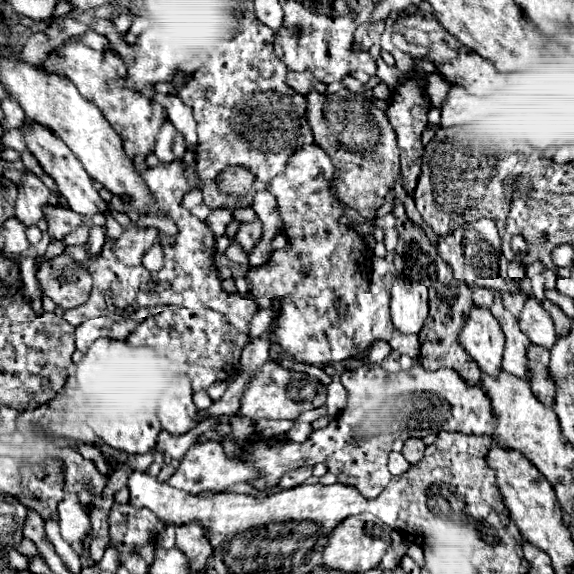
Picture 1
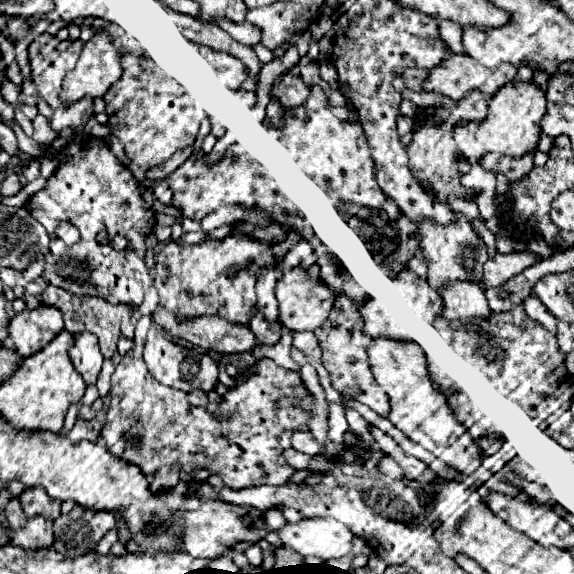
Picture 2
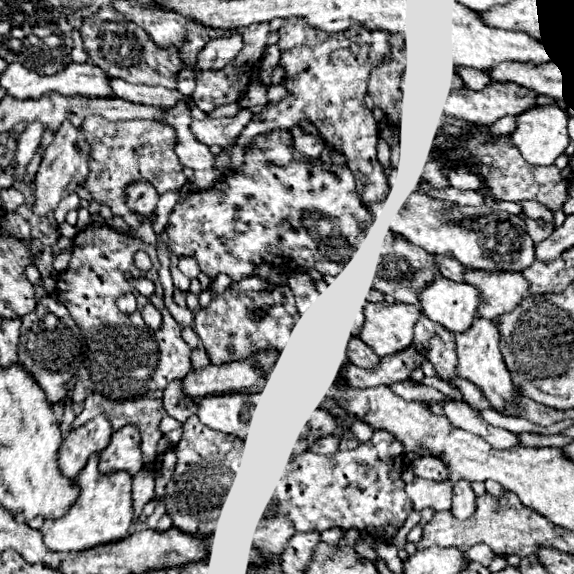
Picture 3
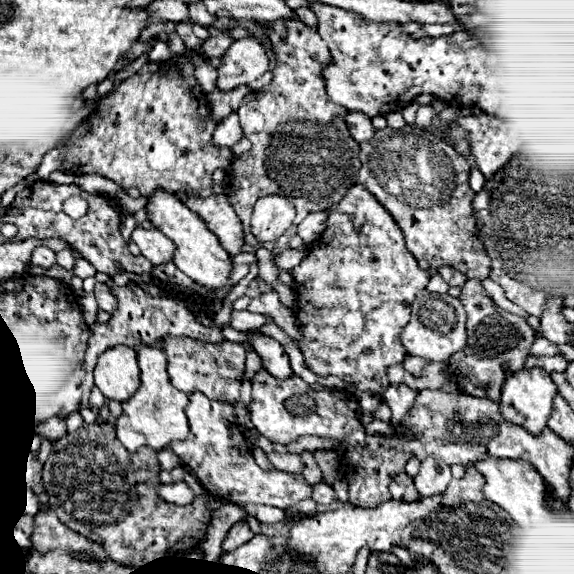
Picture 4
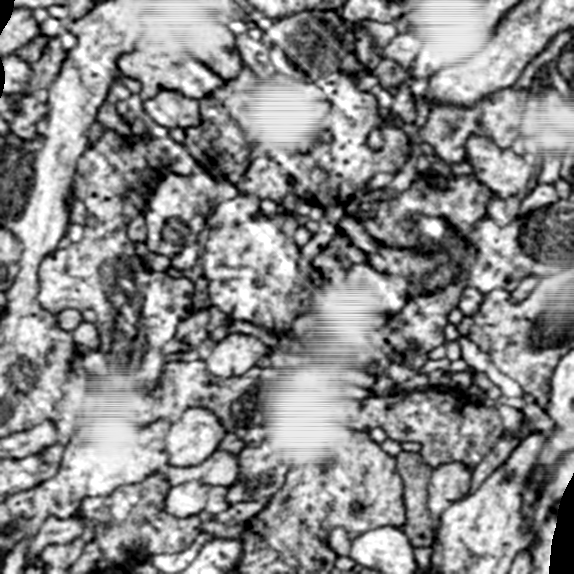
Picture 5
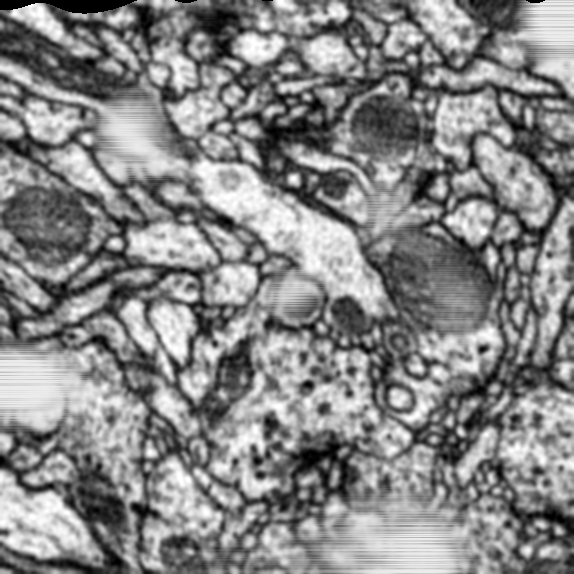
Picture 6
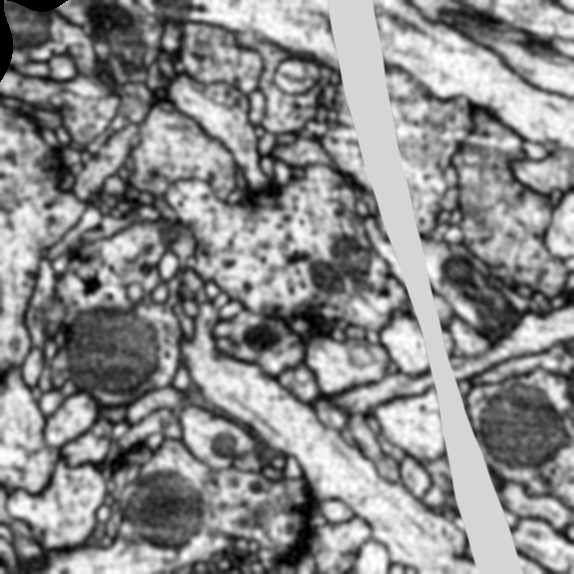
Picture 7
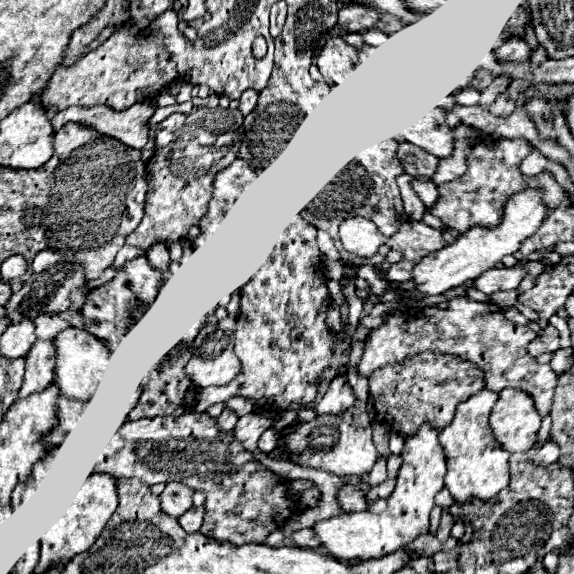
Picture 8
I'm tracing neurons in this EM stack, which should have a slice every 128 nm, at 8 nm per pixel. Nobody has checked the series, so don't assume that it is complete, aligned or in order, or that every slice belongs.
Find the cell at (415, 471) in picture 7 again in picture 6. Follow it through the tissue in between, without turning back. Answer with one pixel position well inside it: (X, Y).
(113, 166)

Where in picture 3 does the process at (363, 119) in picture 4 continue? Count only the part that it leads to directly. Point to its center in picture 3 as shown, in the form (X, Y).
(159, 96)

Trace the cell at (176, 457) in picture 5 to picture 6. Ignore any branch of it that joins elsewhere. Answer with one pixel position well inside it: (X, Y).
(175, 324)

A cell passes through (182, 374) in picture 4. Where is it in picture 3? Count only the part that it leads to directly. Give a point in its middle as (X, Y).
(148, 412)

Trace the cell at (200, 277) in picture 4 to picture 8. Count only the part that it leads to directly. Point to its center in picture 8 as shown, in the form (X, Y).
(474, 254)

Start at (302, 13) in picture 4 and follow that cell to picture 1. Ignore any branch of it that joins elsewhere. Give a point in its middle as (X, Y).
(269, 12)

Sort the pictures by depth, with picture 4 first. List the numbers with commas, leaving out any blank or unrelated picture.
4, 8, 1, 5, 2, 3, 7, 6

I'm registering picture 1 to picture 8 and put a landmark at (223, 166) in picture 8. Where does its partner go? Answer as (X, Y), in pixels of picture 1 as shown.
(335, 154)

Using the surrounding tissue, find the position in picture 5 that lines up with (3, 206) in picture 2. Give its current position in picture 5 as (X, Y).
(351, 48)

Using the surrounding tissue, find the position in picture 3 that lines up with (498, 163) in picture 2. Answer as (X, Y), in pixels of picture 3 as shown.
(527, 165)

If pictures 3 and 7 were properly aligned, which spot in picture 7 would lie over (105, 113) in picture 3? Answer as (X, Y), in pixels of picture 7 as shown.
(176, 114)

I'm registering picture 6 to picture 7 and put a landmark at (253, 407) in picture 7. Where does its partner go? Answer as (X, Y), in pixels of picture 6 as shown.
(303, 229)

